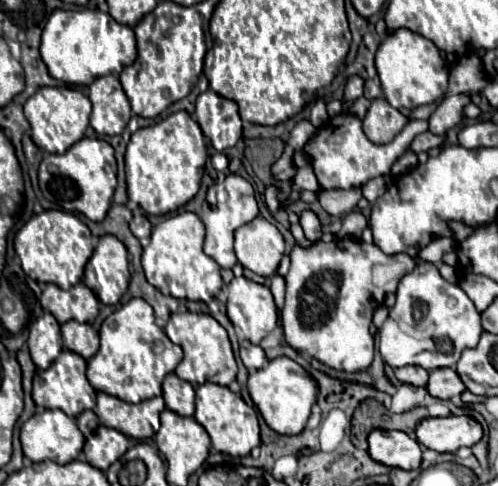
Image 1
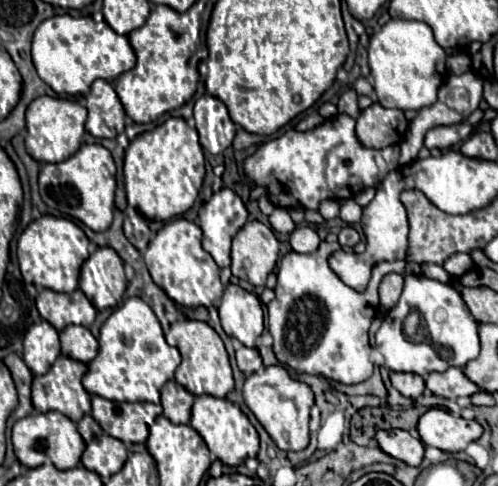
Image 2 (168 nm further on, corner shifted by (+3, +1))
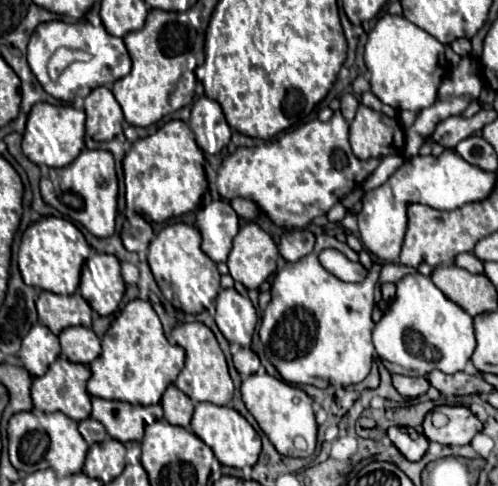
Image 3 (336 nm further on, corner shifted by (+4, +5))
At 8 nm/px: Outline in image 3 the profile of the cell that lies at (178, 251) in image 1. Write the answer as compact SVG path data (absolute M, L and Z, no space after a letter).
M186 223L166 225L150 243L148 265L166 301L184 313L200 313L210 309L220 291L220 273L216 263L200 249L200 233Z

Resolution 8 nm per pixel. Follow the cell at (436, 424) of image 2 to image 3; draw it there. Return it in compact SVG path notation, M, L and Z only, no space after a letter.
M442 405L442 407L438 407L438 411L442 411L448 417L448 425L436 429L432 425L432 413L428 413L424 419L424 425L422 425L428 441L436 441L442 445L468 445L472 441L472 437L482 431L480 419L476 415L472 415L468 407Z

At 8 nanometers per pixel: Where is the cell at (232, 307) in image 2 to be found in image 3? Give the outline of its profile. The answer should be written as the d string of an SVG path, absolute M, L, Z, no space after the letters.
M234 287L222 289L216 299L216 325L230 343L250 347L256 331L258 315L252 301L240 295Z

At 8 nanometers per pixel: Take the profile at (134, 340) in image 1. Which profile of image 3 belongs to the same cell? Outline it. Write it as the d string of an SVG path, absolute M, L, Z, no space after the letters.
M132 299L102 337L102 353L90 363L92 377L88 379L88 393L134 405L156 405L164 389L176 381L182 367L184 349L168 343L152 305L142 299Z

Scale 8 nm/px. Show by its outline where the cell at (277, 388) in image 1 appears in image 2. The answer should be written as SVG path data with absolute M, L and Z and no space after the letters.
M273 365L273 367L267 367L263 373L253 373L245 379L243 399L245 399L247 407L253 411L253 415L257 417L257 421L265 427L265 431L277 443L279 449L301 451L309 445L309 411L301 411L293 403L289 389L305 389L305 387L303 387L303 383L291 379L285 367Z

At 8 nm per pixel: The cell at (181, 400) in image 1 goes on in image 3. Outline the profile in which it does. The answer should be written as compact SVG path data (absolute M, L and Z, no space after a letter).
M168 385L168 389L162 395L160 405L164 409L164 417L166 417L168 423L180 425L180 427L190 425L192 411L194 411L194 401L186 393L176 389L176 385Z

